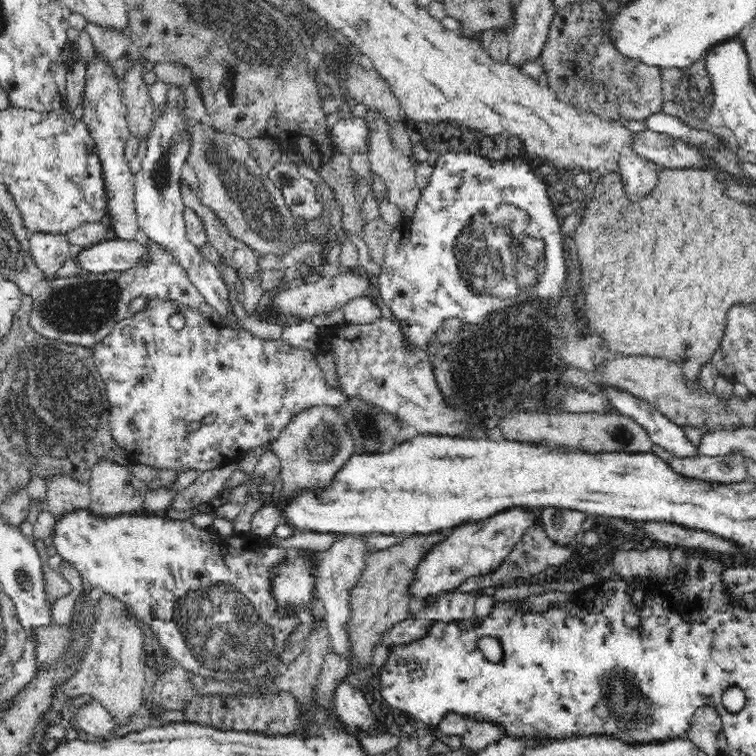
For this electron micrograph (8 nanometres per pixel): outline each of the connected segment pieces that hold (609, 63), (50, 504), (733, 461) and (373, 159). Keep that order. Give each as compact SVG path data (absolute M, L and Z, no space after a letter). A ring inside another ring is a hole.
M599 1L566 2L555 10L550 30L541 48L539 60L542 65L540 81L550 94L580 112L590 113L602 121L620 123L620 120L644 122L663 110L661 67L648 66L642 61L626 56L616 46L611 35L615 16L606 12Z
M68 477L50 479L48 483L47 511L62 518L70 513L87 508L89 492L87 483Z
M732 453L721 457L672 457L667 464L672 473L680 475L682 479L727 485L748 480L740 456L740 453Z
M369 109L366 113L369 120L371 132L371 147L369 152L369 161L371 168L376 176L381 178L381 182L388 194L389 201L394 203L400 211L402 211L402 220L404 223L410 224L416 216L418 202L421 200L422 188L416 178L413 162L410 158L402 155L395 150L390 137L388 137L387 124L378 113Z

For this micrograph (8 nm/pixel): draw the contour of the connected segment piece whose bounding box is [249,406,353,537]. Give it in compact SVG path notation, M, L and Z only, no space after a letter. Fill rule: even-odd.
M314 407L300 413L280 433L272 443L266 444L281 461L280 478L282 488L280 496L271 505L260 508L250 517L250 528L261 537L268 537L280 522L289 504L302 492L317 495L325 491L335 480L339 470L351 458L352 439L344 429L342 417L335 407Z

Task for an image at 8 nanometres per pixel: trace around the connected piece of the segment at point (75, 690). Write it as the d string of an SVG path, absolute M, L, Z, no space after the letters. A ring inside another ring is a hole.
M106 597L105 603L99 606L99 617L97 623L93 626L91 639L91 647L84 657L84 666L70 682L64 684L64 694L69 702L72 702L78 696L91 695L108 712L111 727L113 729L122 728L129 725L132 718L140 713L138 708L140 708L141 697L150 680L148 669L142 664L143 634L136 625L136 619L128 618L128 615L125 614L124 605Z

